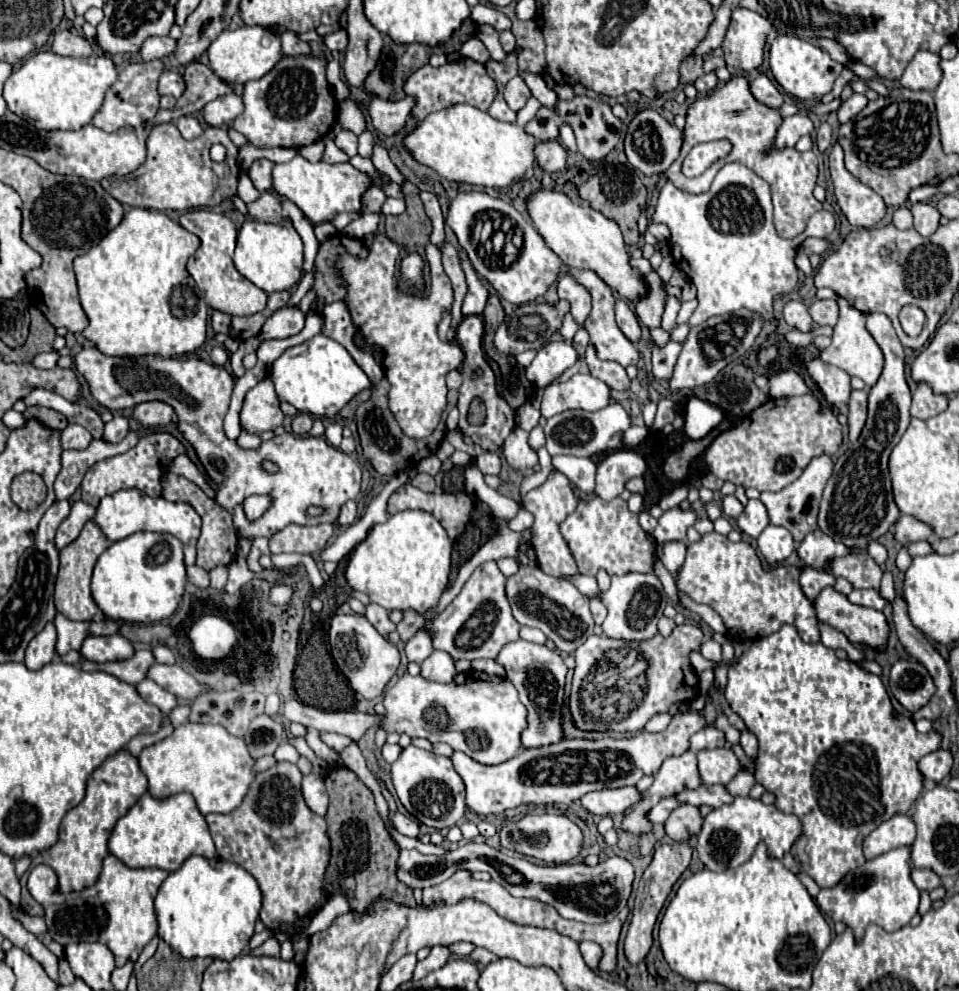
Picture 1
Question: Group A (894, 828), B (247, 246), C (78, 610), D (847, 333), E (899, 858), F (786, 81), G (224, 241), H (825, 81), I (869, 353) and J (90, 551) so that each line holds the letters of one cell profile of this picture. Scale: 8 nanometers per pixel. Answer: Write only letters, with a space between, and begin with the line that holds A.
A
B
C J
D I
E
F H
G

